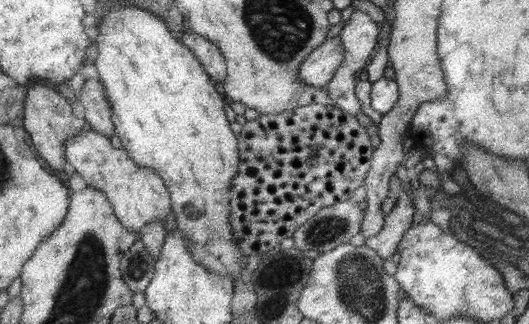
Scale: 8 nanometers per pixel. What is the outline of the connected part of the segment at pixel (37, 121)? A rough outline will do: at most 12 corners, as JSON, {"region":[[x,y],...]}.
{"region":[[32,83],[24,131],[38,155],[66,171],[64,141],[85,119],[55,89]]}

